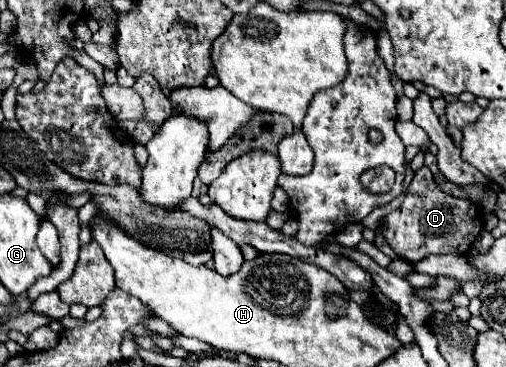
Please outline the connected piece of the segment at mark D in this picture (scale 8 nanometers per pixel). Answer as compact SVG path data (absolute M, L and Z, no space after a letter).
M425 169L417 171L407 197L399 211L393 211L385 217L385 239L391 245L391 249L405 261L417 263L429 255L441 255L441 253L455 253L455 255L467 255L479 233L483 231L483 217L479 209L467 201L457 199L451 195L445 195L433 181L433 175L425 177Z

